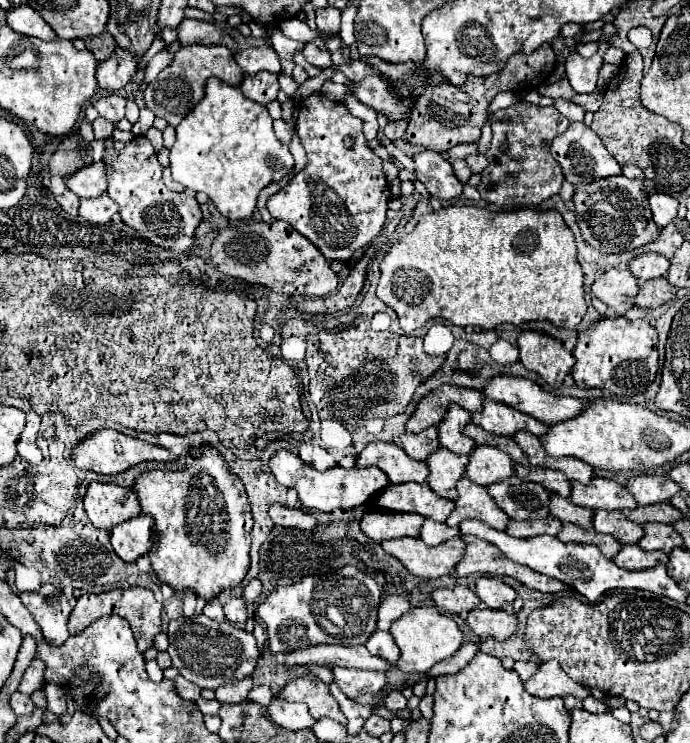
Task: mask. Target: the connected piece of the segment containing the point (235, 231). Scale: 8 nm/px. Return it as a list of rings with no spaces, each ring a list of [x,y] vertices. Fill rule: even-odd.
[[[283,221],[273,223],[241,223],[219,231],[211,245],[211,259],[215,267],[229,275],[243,279],[247,283],[257,283],[269,287],[277,293],[287,295],[307,295],[325,297],[337,289],[339,277],[331,271],[329,261],[307,241],[299,231]],[[311,275],[311,277],[303,277]]]

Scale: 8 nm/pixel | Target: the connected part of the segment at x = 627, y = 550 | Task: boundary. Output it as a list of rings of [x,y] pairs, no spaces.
[[[623,545],[613,561],[623,569],[641,571],[655,565],[667,565],[669,557],[663,551],[643,551],[639,545]]]

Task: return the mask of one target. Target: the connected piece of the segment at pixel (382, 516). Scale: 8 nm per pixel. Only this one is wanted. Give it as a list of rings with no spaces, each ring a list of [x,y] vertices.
[[[367,513],[361,519],[361,529],[373,541],[387,541],[395,537],[419,537],[419,529],[423,525],[423,517],[415,513]]]

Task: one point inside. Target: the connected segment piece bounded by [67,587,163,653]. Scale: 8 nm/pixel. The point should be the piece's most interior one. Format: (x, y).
(137, 605)

